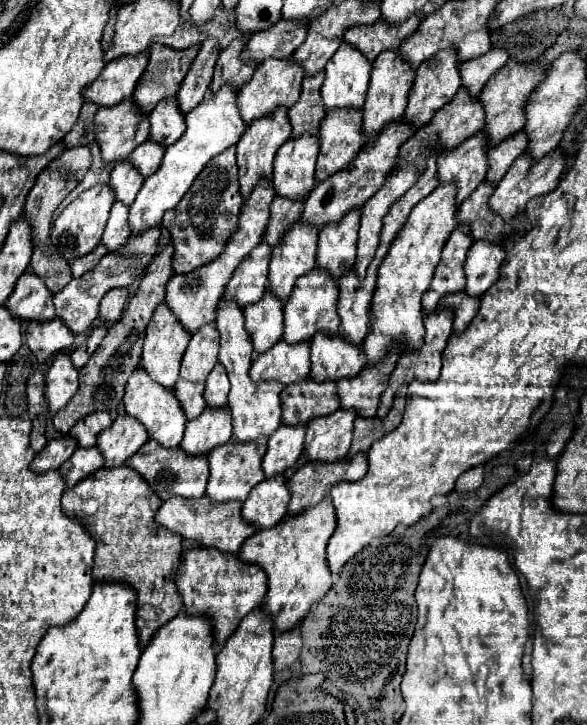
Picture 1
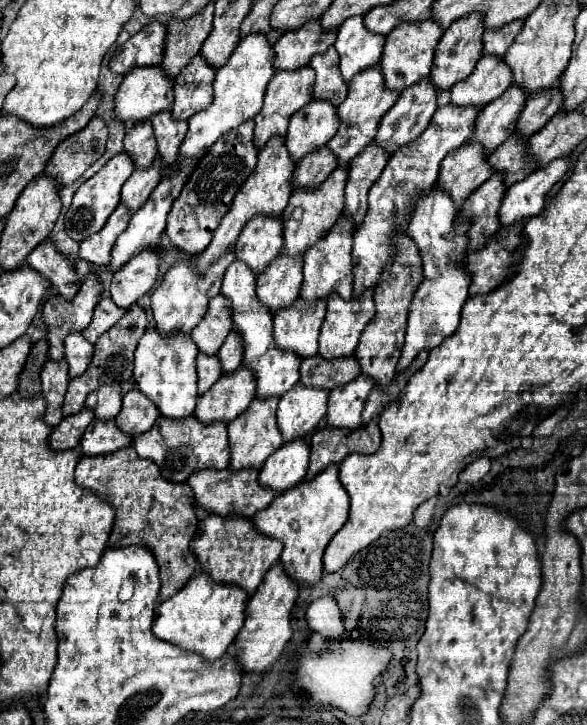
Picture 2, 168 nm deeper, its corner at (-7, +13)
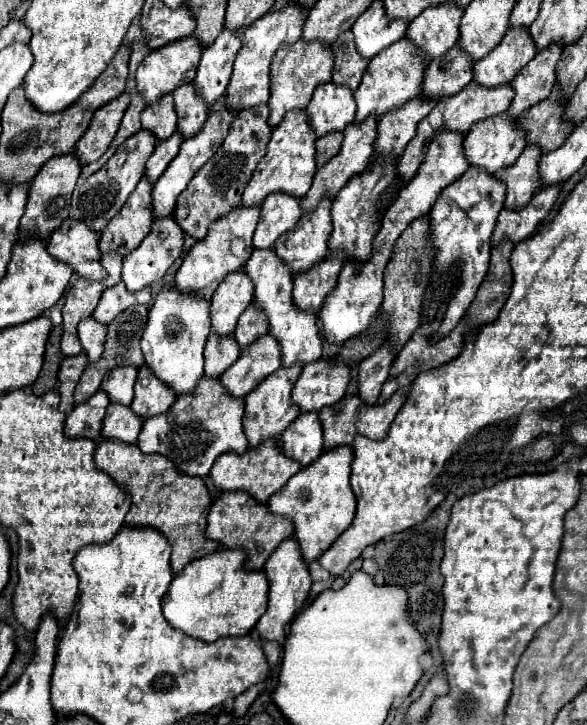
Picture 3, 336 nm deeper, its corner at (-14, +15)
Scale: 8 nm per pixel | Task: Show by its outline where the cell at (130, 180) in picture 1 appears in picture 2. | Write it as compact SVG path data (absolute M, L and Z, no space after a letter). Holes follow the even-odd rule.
M151 120L135 124L125 136L125 150L135 160L137 168L149 168L157 156L157 140L153 134Z

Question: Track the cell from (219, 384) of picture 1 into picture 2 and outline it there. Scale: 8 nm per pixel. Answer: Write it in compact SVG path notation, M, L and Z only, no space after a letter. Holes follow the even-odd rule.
M231 332L227 336L227 340L223 342L223 346L217 352L221 364L223 364L223 372L233 372L235 366L241 364L241 356L243 356L243 342L241 336Z

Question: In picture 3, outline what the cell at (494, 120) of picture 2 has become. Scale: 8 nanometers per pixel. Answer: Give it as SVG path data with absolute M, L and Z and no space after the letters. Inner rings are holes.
M552 46L540 54L536 54L526 66L524 70L518 72L516 80L512 80L512 88L514 88L514 98L512 104L508 106L508 110L504 114L508 114L508 118L518 120L528 108L536 106L538 102L546 100L554 88L554 80L556 80L556 62L562 54L560 46Z

